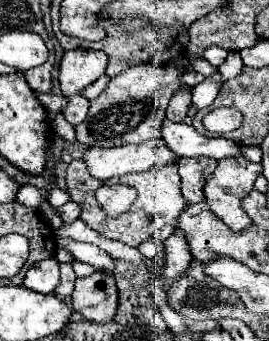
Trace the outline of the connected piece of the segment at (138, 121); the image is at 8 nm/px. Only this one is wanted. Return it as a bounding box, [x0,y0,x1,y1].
[76,62,188,148]

